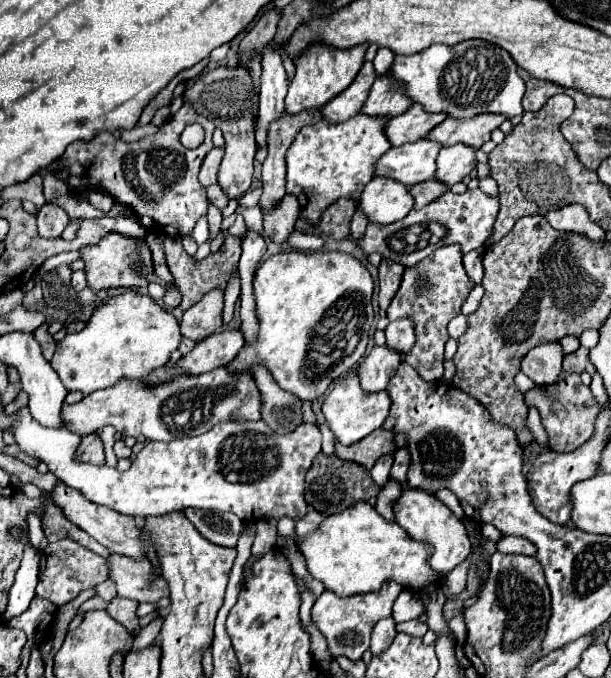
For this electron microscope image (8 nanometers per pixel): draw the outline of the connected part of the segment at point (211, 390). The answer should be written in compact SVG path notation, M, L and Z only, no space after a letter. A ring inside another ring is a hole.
M225 366L223 368L215 368L211 372L205 374L179 374L179 376L171 376L171 380L165 380L161 384L145 384L145 380L119 380L115 386L103 388L103 390L95 390L89 396L85 396L81 402L69 406L63 406L63 418L67 418L67 428L79 436L87 436L87 434L95 434L99 432L103 426L111 424L119 436L133 436L139 438L139 434L145 440L163 440L163 442L171 442L173 438L179 436L197 436L203 434L207 430L211 430L217 422L225 422L225 420L261 420L261 392L253 380L251 372L229 372ZM201 408L203 410L203 418L197 426L191 424L191 414Z

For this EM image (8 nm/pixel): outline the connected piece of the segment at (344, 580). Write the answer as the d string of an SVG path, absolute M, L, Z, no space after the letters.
M355 504L339 516L329 516L323 528L313 536L305 536L299 542L299 550L307 560L307 568L313 578L321 580L323 586L337 596L353 596L365 592L379 592L387 580L395 580L407 590L423 590L443 574L437 574L429 566L433 548L427 542L411 538L399 524L385 520L375 512L371 504Z

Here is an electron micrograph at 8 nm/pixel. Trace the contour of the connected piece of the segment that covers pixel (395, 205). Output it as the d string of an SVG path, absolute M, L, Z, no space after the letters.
M375 176L359 200L359 208L369 216L371 222L391 224L409 214L413 208L413 196L409 188L387 176Z

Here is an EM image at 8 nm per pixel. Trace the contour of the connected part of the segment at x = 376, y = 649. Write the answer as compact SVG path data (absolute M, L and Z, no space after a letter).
M393 618L379 620L379 624L373 628L371 648L369 648L369 650L373 652L373 656L383 654L383 652L391 646L391 642L395 640L395 634L397 634L397 630L395 630L395 622L393 622Z

